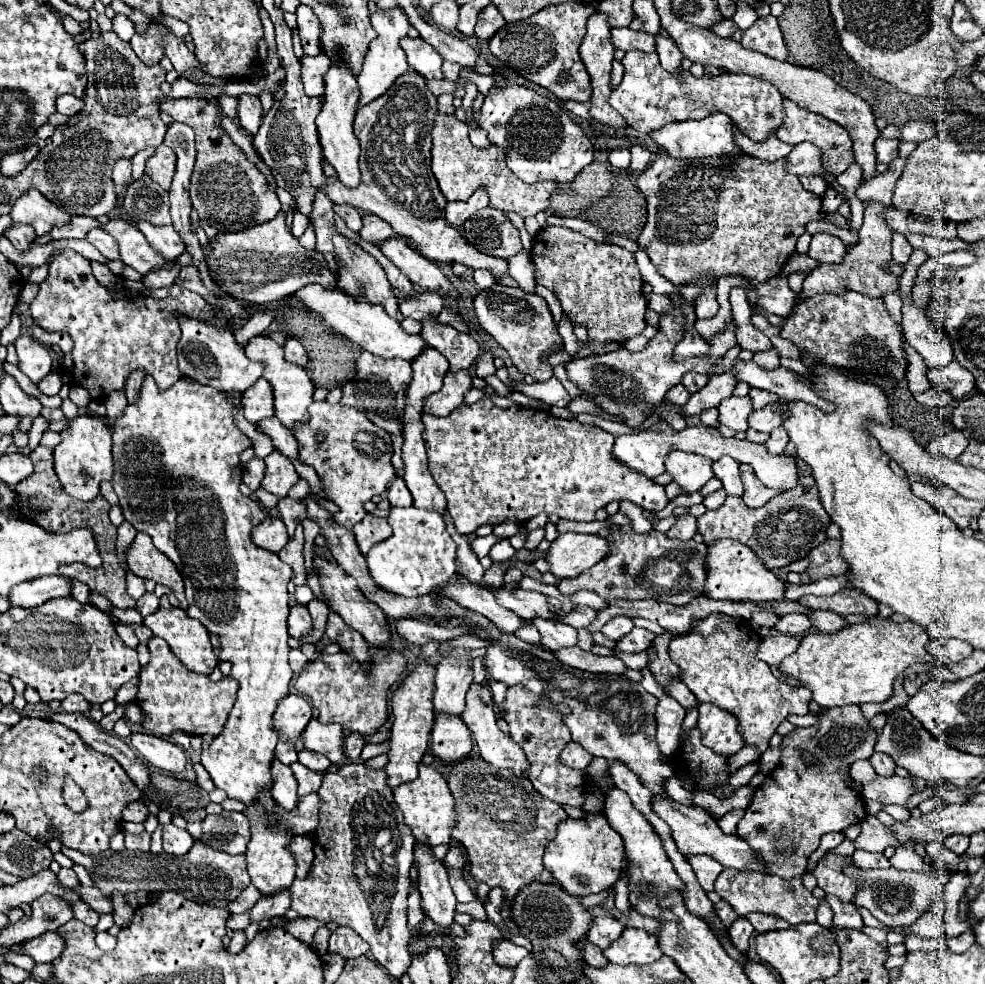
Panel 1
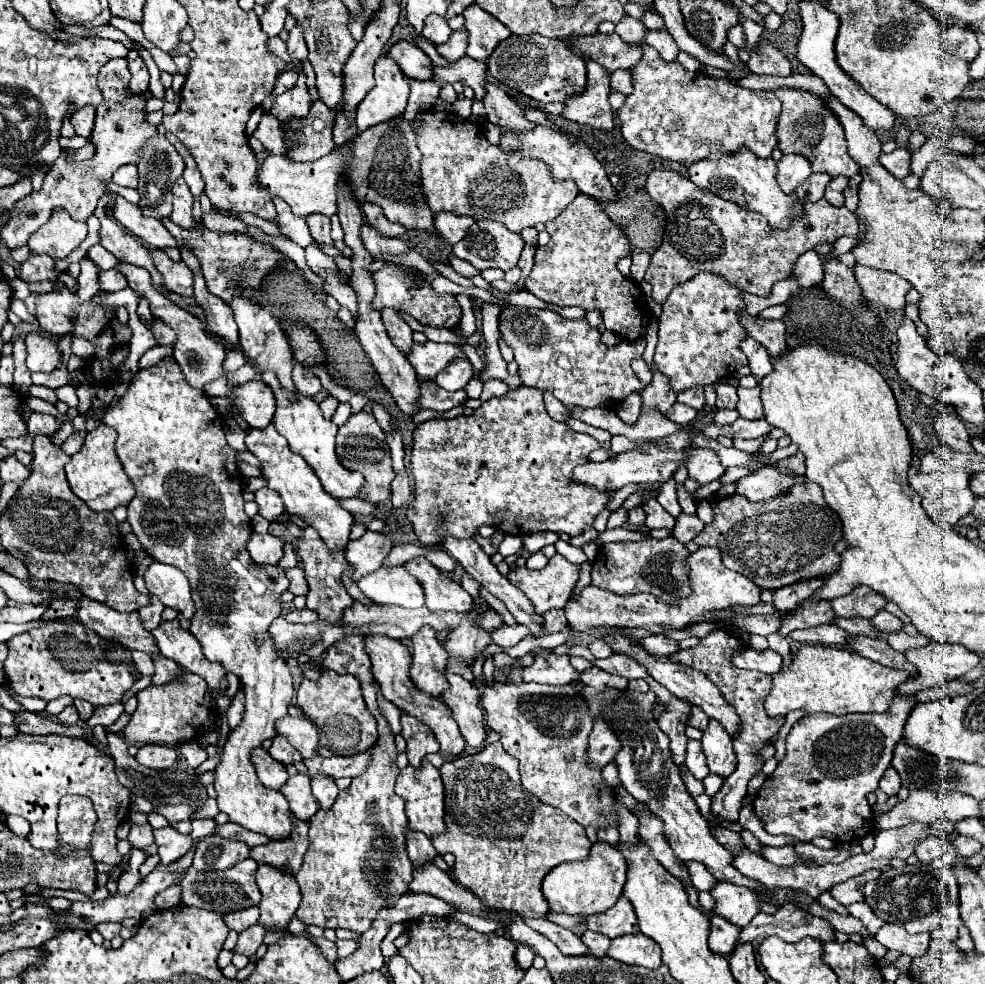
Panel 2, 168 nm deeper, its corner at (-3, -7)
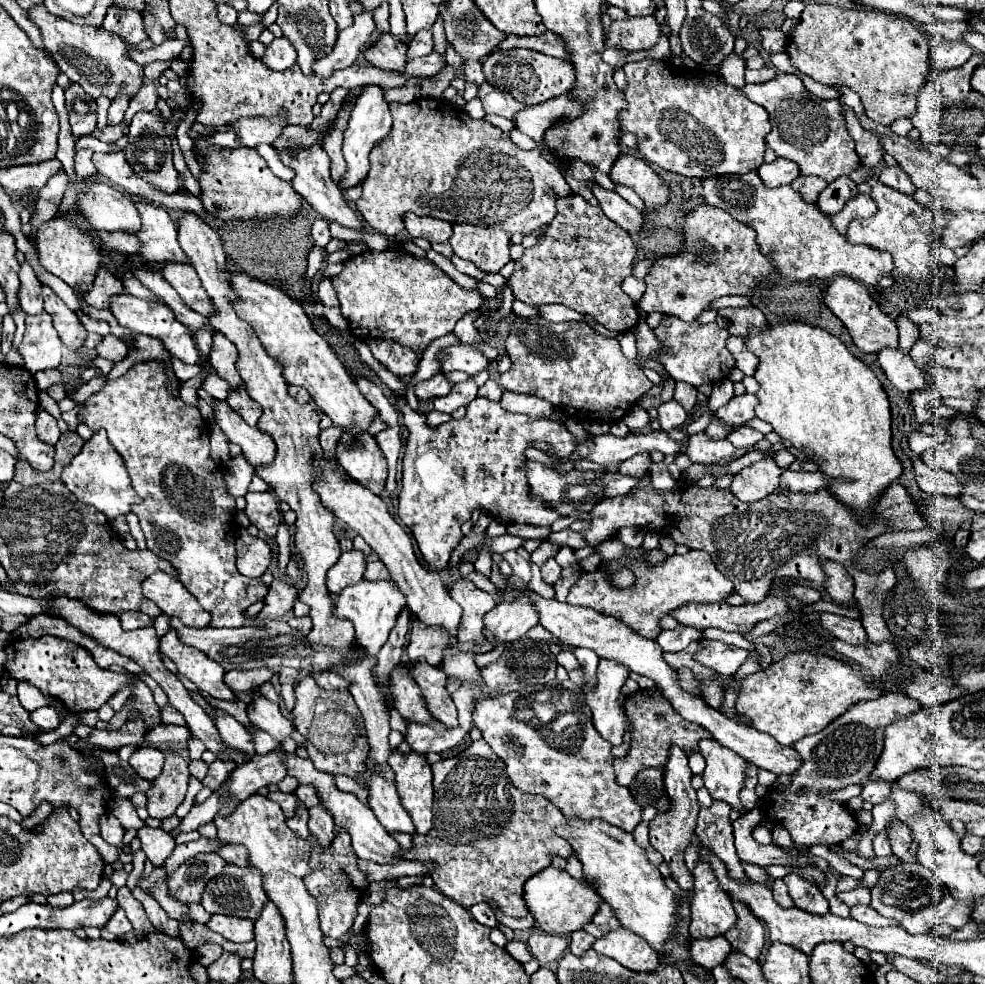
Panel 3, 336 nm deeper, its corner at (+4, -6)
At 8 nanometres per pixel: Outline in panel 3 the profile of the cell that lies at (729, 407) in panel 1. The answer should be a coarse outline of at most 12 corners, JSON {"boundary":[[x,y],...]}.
{"boundary":[[728,378],[714,384],[708,406],[712,412],[734,396]]}

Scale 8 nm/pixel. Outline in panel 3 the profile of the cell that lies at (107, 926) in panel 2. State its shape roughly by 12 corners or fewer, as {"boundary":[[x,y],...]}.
{"boundary":[[118,908],[106,922],[108,932],[120,936],[130,932],[124,908]]}

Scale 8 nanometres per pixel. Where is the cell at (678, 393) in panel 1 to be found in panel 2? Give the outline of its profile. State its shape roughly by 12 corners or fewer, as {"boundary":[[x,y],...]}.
{"boundary":[[675,405],[667,419],[677,425],[689,425],[697,411],[693,407]]}

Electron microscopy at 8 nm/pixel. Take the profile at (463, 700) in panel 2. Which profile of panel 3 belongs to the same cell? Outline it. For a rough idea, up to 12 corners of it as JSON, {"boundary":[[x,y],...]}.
{"boundary":[[404,664],[436,720],[458,726],[458,710],[438,666]]}

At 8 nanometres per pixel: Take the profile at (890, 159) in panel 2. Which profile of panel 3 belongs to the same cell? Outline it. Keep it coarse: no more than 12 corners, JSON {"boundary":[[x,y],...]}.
{"boundary":[[882,166],[878,180],[912,194],[910,176],[896,166]]}

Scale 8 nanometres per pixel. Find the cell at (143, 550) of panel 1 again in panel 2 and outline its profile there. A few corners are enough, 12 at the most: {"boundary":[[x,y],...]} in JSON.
{"boundary":[[155,561],[143,579],[149,595],[193,617],[189,579]]}

